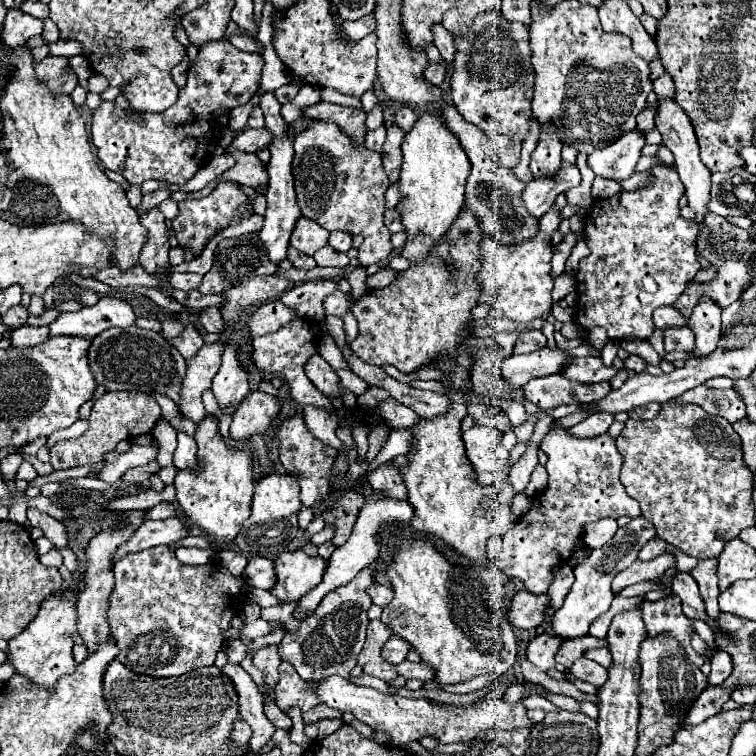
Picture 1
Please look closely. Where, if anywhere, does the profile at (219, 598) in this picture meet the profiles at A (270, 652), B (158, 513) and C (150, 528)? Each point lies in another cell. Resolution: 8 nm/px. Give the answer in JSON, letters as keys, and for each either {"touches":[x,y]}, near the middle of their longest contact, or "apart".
{"A":"apart","B":"apart","C":{"touches":[144,549]}}

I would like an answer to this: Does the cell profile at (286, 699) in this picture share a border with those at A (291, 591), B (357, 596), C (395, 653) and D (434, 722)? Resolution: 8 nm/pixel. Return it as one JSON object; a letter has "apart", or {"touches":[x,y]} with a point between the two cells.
{"A":"apart","B":{"touches":[296,671]},"C":"apart","D":{"touches":[316,695]}}

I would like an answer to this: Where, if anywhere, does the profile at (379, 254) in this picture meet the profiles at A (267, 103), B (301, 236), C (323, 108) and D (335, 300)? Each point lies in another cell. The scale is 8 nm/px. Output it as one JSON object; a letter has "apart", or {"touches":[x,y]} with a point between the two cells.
{"A":{"touches":[293,179]},"B":{"touches":[317,223]},"C":{"touches":[340,128]},"D":"apart"}

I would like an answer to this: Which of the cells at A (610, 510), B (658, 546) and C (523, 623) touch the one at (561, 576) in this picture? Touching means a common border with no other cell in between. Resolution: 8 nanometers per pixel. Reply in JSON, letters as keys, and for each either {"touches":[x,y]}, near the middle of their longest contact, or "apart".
{"A":{"touches":[553,574]},"B":"apart","C":{"touches":[549,600]}}

